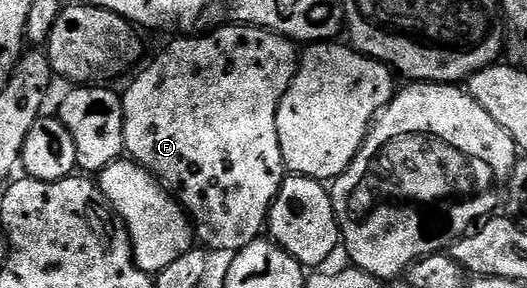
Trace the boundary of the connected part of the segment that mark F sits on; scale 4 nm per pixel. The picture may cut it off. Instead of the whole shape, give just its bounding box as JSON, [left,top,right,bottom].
[122,25,297,253]

